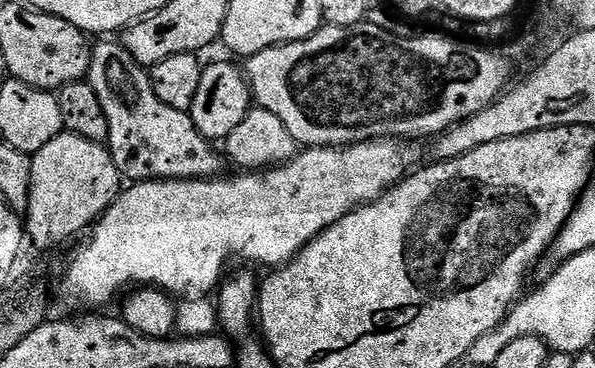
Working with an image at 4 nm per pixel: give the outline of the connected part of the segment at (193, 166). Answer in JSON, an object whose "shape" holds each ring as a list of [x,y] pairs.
{"shape":[[[121,43],[97,44],[92,48],[92,62],[88,83],[96,90],[100,98],[100,106],[104,106],[104,114],[108,118],[108,147],[110,157],[116,162],[119,176],[130,182],[143,180],[209,180],[217,177],[222,168],[223,157],[211,141],[200,134],[200,130],[192,122],[189,112],[172,110],[172,106],[164,106],[160,98],[156,98],[156,90],[150,81],[150,73],[143,65],[128,54]]]}

